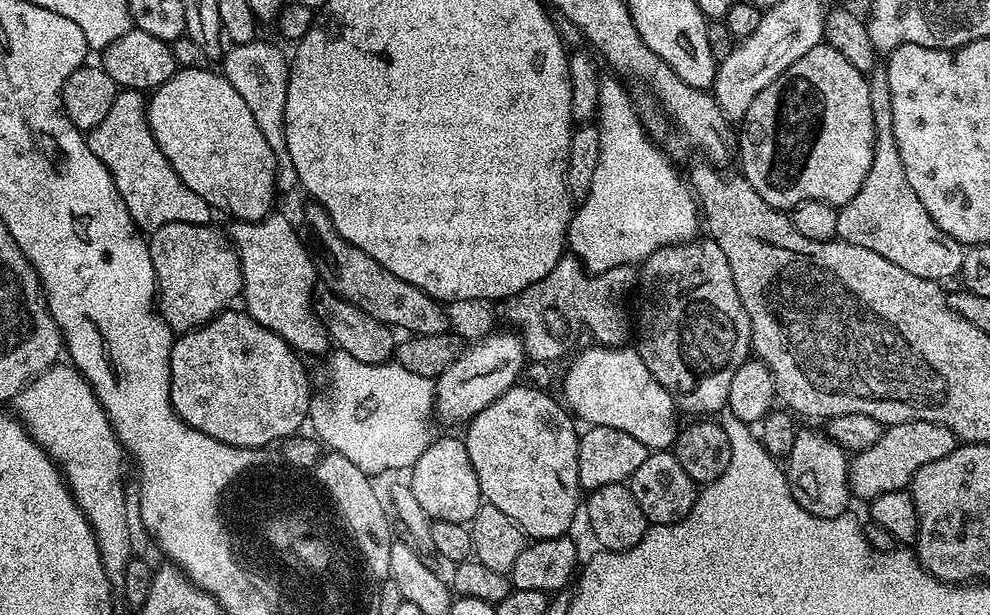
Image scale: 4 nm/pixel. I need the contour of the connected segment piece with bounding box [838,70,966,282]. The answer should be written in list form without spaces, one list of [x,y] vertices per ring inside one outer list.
[[[887,71],[871,73],[870,114],[874,114],[874,158],[870,170],[854,198],[839,205],[838,237],[854,246],[866,246],[874,254],[882,254],[886,262],[910,270],[918,278],[945,282],[964,267],[965,245],[952,240],[930,218],[926,206],[918,202],[918,194],[906,182],[906,170],[898,154],[898,142],[894,138],[894,106],[890,100]]]

